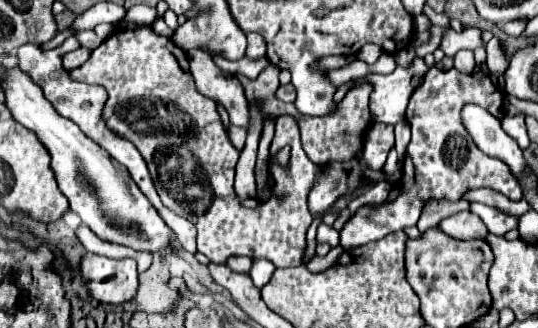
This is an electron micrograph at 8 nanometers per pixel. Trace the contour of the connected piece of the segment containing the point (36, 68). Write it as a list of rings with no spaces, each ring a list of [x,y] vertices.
[[[69,38],[69,40],[65,40],[61,46],[57,46],[57,48],[53,48],[53,50],[43,50],[39,44],[23,44],[23,46],[17,50],[17,60],[19,60],[21,70],[25,70],[25,72],[33,78],[33,82],[39,82],[39,86],[41,86],[43,92],[45,92],[45,98],[53,104],[53,108],[55,108],[61,116],[73,120],[91,140],[95,140],[101,148],[105,148],[105,150],[109,152],[111,158],[115,158],[119,164],[123,164],[123,166],[129,170],[129,174],[131,174],[131,178],[135,180],[135,184],[139,186],[139,190],[153,202],[153,206],[159,210],[159,214],[161,214],[161,218],[165,220],[165,224],[177,234],[177,240],[181,242],[181,246],[183,246],[189,254],[195,254],[195,252],[197,252],[197,248],[195,248],[195,236],[197,236],[195,224],[189,222],[189,220],[185,220],[184,217],[173,214],[171,210],[167,210],[167,208],[161,204],[161,200],[159,200],[159,196],[157,196],[157,192],[155,192],[153,180],[149,178],[147,164],[145,164],[143,156],[139,154],[139,150],[135,148],[135,144],[129,142],[127,138],[121,138],[119,134],[111,132],[111,130],[105,126],[105,122],[103,122],[103,108],[105,108],[105,102],[107,102],[107,90],[105,90],[103,86],[99,86],[99,84],[75,82],[75,80],[69,76],[69,72],[63,68],[63,56],[65,56],[67,52],[75,50],[75,48],[79,48],[79,40],[77,40],[77,38]]]

